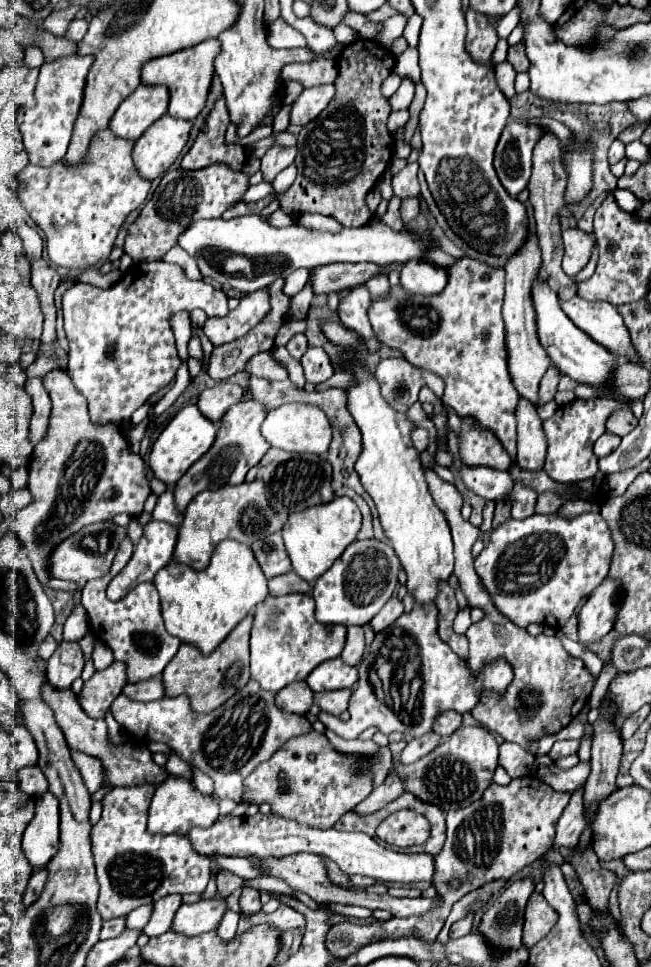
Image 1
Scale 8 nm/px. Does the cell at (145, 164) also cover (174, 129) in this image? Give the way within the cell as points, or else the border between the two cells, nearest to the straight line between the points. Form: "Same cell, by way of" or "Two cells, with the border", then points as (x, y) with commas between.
Same cell, by way of (145, 163)

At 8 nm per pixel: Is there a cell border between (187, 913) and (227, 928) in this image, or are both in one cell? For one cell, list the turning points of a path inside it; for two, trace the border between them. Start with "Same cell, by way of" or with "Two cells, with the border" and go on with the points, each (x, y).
Two cells, with the border (217, 929), (227, 909)

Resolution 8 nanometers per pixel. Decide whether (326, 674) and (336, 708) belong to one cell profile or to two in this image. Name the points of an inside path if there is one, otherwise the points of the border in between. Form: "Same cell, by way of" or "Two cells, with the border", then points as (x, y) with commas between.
Two cells, with the border (313, 693), (350, 689)

